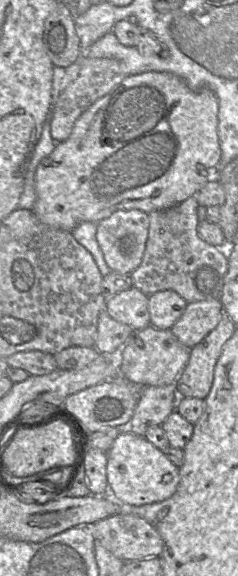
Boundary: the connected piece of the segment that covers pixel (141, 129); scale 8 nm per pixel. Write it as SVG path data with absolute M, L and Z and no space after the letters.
M149 71L127 76L109 93L95 101L76 120L70 136L57 143L54 150L37 166L35 173L36 203L32 209L38 220L52 228L72 231L83 222L98 223L118 210L139 209L146 213L176 206L204 187L220 166L218 137L218 99L207 88L191 90L178 76L168 72Z

